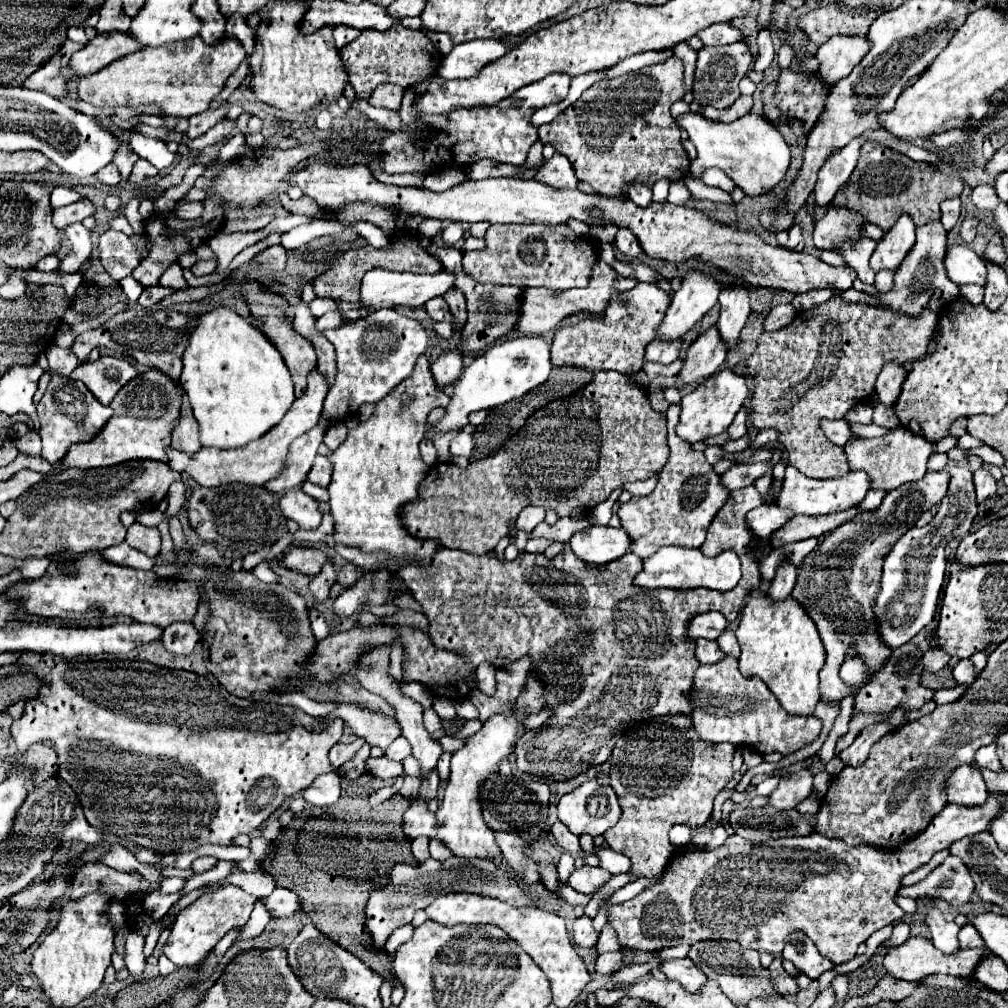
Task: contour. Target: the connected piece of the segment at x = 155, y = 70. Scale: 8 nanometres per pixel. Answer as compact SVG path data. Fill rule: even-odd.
M200 36L188 38L176 44L164 44L158 48L142 48L126 54L104 70L84 76L78 82L78 96L94 106L140 106L158 104L166 116L190 118L208 110L210 102L222 92L230 74L246 58L246 52L238 38L224 36L216 44L204 44Z

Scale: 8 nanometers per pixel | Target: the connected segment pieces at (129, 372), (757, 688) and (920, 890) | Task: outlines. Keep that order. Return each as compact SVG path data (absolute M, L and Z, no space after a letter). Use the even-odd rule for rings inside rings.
M102 356L96 362L84 362L84 364L80 364L70 376L74 380L84 382L86 388L102 404L110 404L110 400L116 396L118 388L122 388L126 382L130 382L136 376L136 370L126 360L122 360L122 358Z
M726 656L716 664L702 664L694 674L694 688L688 694L692 704L692 724L702 740L732 742L736 746L752 746L758 752L792 754L820 736L822 720L816 716L788 714L768 686L756 678L744 678L734 656Z
M950 854L922 882L908 886L908 888L900 888L898 896L942 898L950 906L960 908L968 902L972 892L974 892L974 880L972 880L966 864L958 856Z

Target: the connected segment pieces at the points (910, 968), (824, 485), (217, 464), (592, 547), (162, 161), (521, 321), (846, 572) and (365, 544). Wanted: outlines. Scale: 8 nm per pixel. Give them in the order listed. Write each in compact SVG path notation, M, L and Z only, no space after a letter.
M910 936L900 946L880 946L880 948L884 952L884 968L888 970L888 974L902 980L922 980L924 976L932 976L932 974L952 974L958 978L960 976L966 978L972 976L972 968L978 964L980 956L986 956L990 952L988 948L972 948L972 950L958 950L956 954L944 954L936 950L932 940L924 936Z
M788 464L786 476L784 476L784 488L776 500L780 508L788 508L794 514L806 514L806 516L824 516L824 514L836 514L842 510L848 510L864 500L868 492L868 476L864 472L848 472L840 478L828 478L828 480L812 480L798 472L794 466Z
M314 368L308 374L308 386L300 398L296 398L290 406L290 410L284 414L284 418L268 430L264 436L258 440L246 444L244 448L234 448L234 450L224 450L224 448L200 448L196 454L186 454L180 452L172 446L168 446L168 466L174 468L176 472L188 472L200 486L226 486L226 484L246 484L246 486L264 486L268 480L274 480L282 474L288 458L288 448L290 444L314 428L320 418L320 408L322 402L328 394L328 378Z
M592 524L572 534L570 546L574 554L588 564L608 564L628 554L630 536L622 528Z
M132 132L130 134L130 146L140 158L154 164L160 172L166 170L174 162L174 154L166 148L166 142L162 142L162 140L154 140L154 138L142 136L138 132Z
M600 260L600 264L596 264L596 272L592 272L592 284L586 288L574 288L574 290L566 290L566 292L554 292L548 288L524 288L524 292L520 296L520 312L518 312L514 330L522 332L522 334L542 336L542 334L554 330L558 326L558 322L568 314L576 314L582 310L586 310L590 314L604 312L612 292L624 292L634 286L636 286L634 278L620 276L616 270L612 270L608 264L604 264Z
M946 470L926 472L922 482L908 482L886 492L876 518L868 526L846 522L830 532L824 544L818 548L814 562L802 574L798 574L792 596L800 600L812 620L816 620L816 628L820 632L820 638L824 638L824 648L828 654L826 664L820 670L822 700L842 700L848 694L848 686L844 686L838 676L848 644L856 644L858 654L868 656L868 664L872 664L872 674L880 670L880 666L884 666L884 662L892 654L884 650L880 640L876 640L876 620L872 620L872 596L876 596L876 588L880 582L880 566L892 544L916 524L920 514L930 510L934 504L940 504L940 500L946 496L948 482L950 474Z
M422 356L416 362L412 376L408 376L408 380L404 380L404 384L400 384L400 388L396 388L396 392L392 392L392 396L386 396L384 400L380 400L380 404L376 404L374 414L366 422L362 422L358 428L350 430L348 438L344 440L344 444L338 450L328 451L323 442L318 448L319 454L332 456L332 464L334 464L332 482L328 486L328 492L330 492L328 504L332 508L332 516L336 522L334 540L348 544L348 546L356 546L364 554L384 552L388 556L388 562L380 564L378 568L388 568L390 572L396 572L398 568L412 566L412 564L414 566L430 566L432 556L440 548L440 544L436 540L422 540L422 538L408 534L408 530L402 522L402 508L406 504L418 500L418 486L430 470L430 466L422 460L420 450L418 450L418 444L426 432L424 420L432 408L436 408L436 406L445 408L448 406L448 402L450 402L450 397L436 390L436 384L430 374L430 362L426 356Z

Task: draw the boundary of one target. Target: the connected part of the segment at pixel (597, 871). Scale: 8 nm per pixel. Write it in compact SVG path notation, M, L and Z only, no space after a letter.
M584 864L582 868L574 870L568 878L568 884L582 894L592 894L594 890L598 890L606 880L610 878L610 872L606 872L604 868L594 868Z

